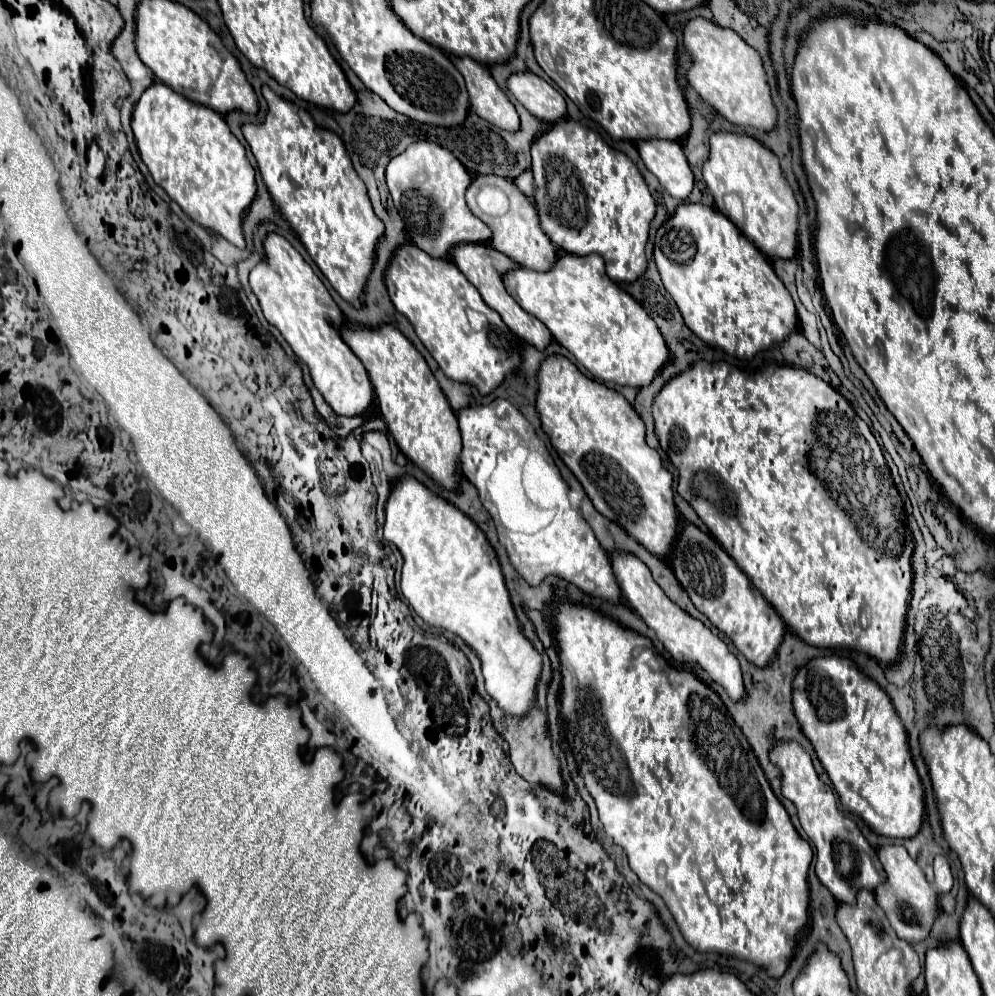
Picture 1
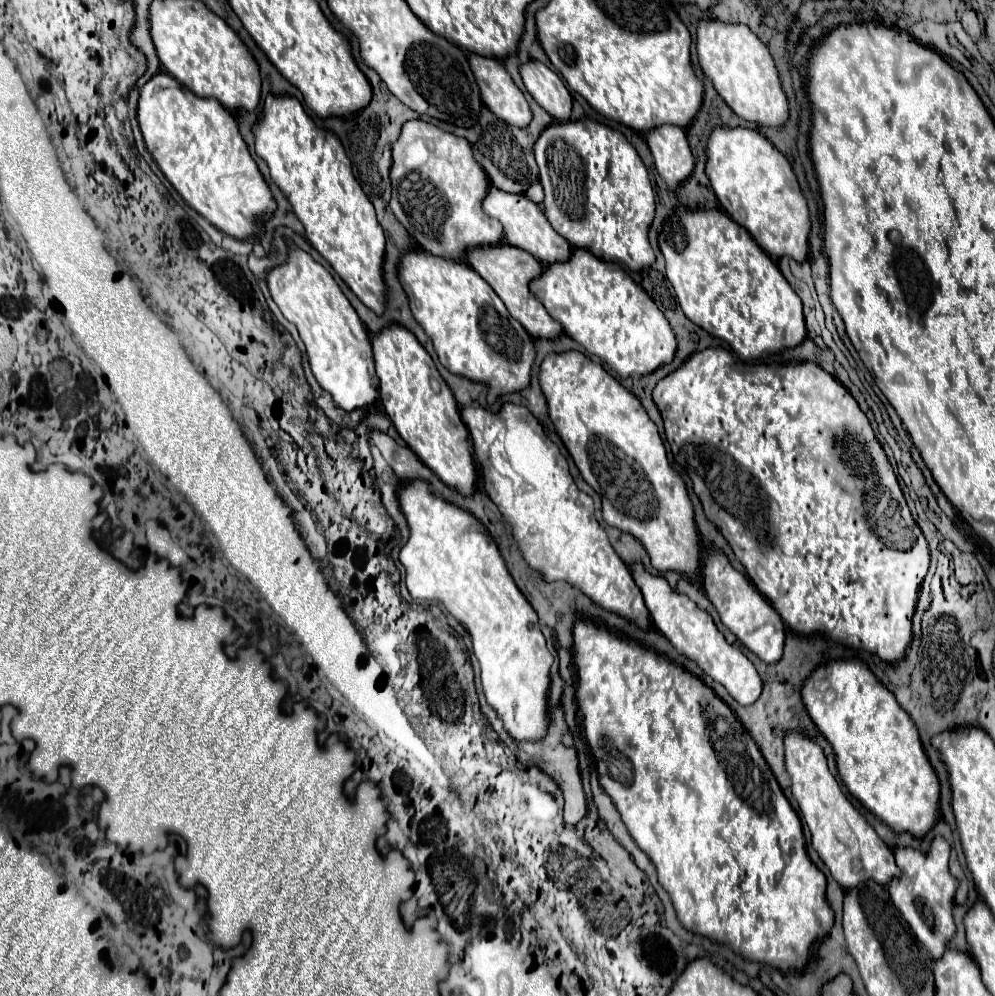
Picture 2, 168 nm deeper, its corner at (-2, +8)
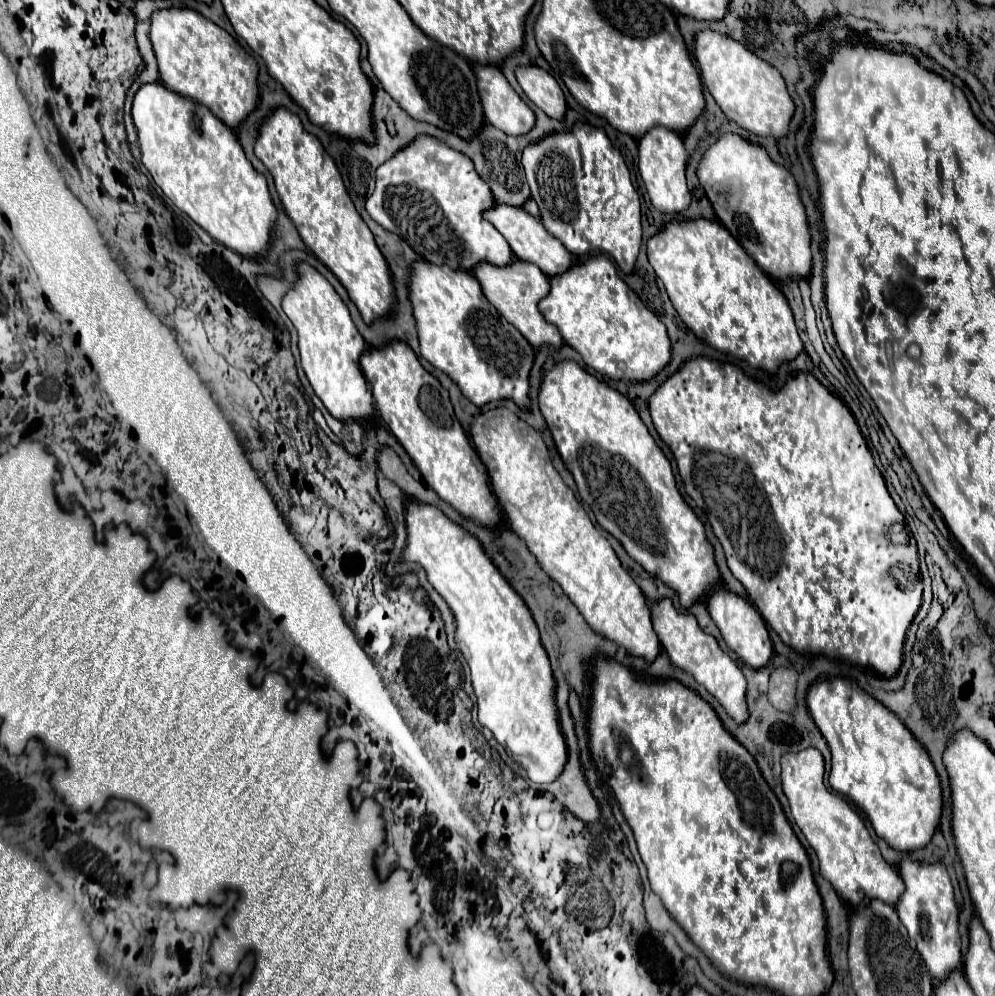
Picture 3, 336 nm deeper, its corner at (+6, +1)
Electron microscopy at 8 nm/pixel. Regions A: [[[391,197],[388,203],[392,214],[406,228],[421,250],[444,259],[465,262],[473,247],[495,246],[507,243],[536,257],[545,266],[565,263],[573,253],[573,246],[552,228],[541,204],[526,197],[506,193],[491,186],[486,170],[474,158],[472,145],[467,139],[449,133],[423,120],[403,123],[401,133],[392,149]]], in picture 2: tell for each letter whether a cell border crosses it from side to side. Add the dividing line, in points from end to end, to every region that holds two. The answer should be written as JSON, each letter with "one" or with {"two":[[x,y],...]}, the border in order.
{"A":{"two":[[491,186],[481,201],[481,208],[500,224],[503,229],[504,242]]}}

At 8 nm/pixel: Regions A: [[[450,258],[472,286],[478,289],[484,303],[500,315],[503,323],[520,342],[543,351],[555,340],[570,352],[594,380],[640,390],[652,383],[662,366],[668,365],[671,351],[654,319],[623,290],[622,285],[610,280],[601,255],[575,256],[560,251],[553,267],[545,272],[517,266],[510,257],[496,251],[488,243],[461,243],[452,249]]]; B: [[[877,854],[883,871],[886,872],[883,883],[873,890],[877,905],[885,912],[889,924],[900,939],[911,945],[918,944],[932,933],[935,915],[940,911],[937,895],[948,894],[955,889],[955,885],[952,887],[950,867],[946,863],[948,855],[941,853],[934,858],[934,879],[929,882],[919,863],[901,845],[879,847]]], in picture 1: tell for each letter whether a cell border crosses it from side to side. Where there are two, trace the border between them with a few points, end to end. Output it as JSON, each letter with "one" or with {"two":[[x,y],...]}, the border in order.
{"A":{"two":[[517,267],[511,268],[501,278],[503,286],[525,310],[545,326],[553,339]]},"B":"one"}

